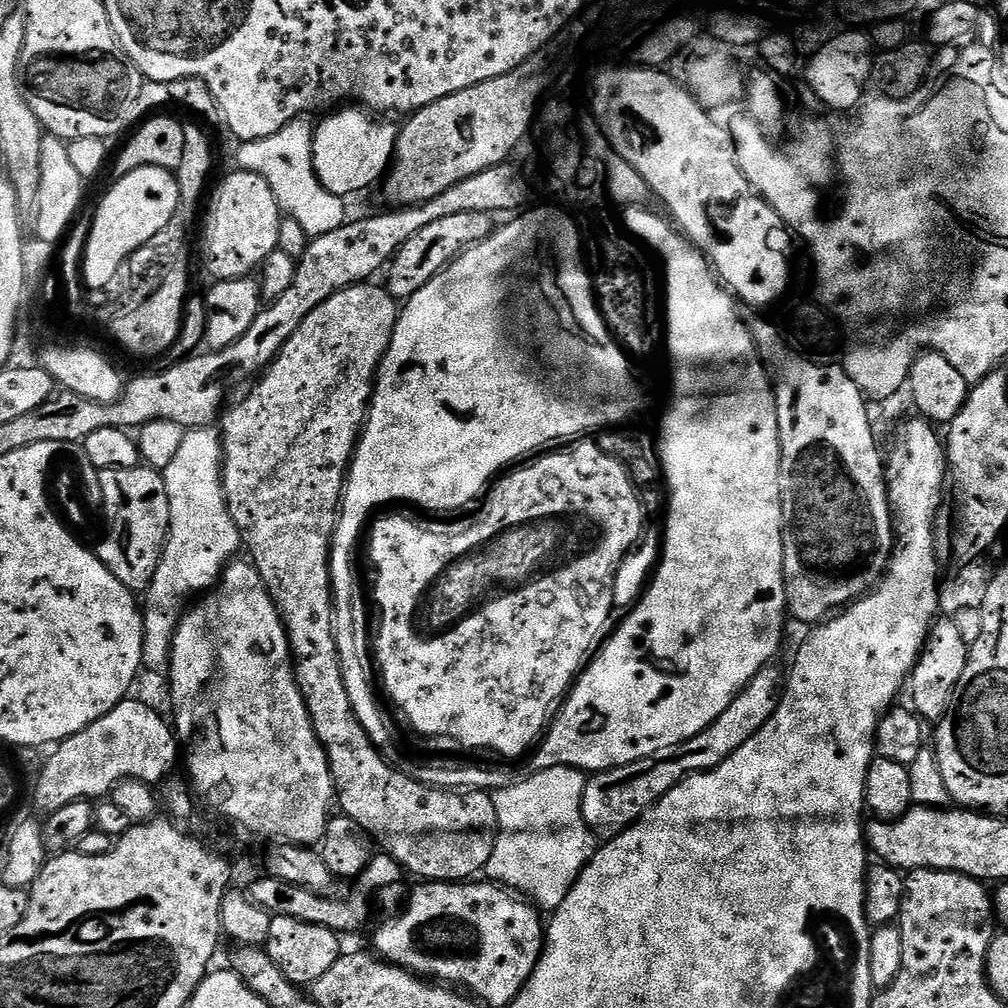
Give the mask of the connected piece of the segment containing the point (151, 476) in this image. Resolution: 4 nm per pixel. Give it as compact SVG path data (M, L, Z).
M147 466L101 468L98 480L99 476L108 533L100 545L95 545L94 551L122 586L137 594L147 593L168 540L170 498L166 494L164 477L157 469Z

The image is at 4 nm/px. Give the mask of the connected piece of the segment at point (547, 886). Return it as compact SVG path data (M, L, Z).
M547 768L528 774L525 780L520 780L517 784L509 783L505 787L495 789L492 801L500 826L486 869L487 879L527 898L537 909L555 910L562 906L562 902L566 902L566 894L570 894L574 882L580 877L598 847L597 837L582 818L585 783L585 773L578 768Z

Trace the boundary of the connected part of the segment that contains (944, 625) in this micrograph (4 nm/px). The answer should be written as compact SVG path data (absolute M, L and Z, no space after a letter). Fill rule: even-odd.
M955 619L943 620L933 624L931 632L928 633L928 643L918 662L912 667L910 677L910 707L925 722L939 722L952 711L956 687L968 665L970 645L962 642L962 633L959 632Z

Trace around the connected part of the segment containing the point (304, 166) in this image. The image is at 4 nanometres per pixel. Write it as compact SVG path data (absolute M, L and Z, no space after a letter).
M307 119L291 120L278 134L261 140L250 140L239 145L236 160L245 172L254 172L266 182L270 182L270 190L274 190L274 198L281 209L291 219L296 220L306 230L308 237L321 236L330 230L338 230L345 223L345 201L341 196L330 194L320 184L312 165L312 133Z

